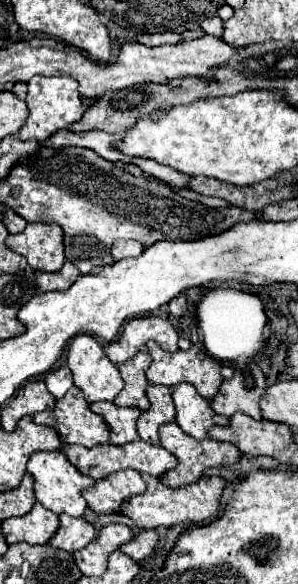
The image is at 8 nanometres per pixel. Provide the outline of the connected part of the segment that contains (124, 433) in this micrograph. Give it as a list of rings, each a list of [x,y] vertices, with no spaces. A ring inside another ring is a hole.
[[[99,401],[93,403],[91,409],[99,413],[111,427],[111,443],[113,445],[125,445],[133,443],[137,439],[137,419],[143,413],[137,407],[119,407],[111,401]]]

